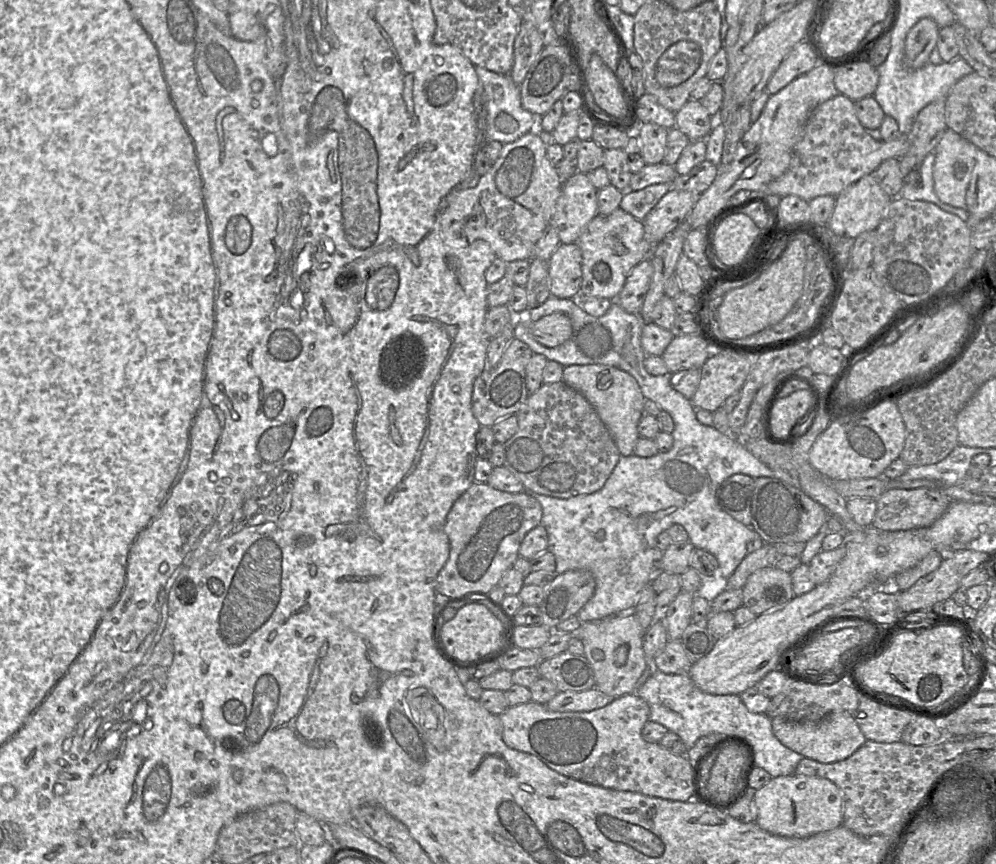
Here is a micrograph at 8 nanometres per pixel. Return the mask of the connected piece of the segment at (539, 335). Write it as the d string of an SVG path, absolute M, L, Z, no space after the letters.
M561 312L543 316L535 322L529 321L528 329L533 339L549 348L563 344L573 333L571 320Z

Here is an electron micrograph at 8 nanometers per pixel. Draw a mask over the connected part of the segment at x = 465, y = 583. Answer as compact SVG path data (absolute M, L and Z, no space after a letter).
M473 482L449 511L445 533L449 538L449 557L436 579L436 592L447 597L471 591L490 591L503 573L517 560L525 535L541 525L542 507L526 493L508 493L487 483Z

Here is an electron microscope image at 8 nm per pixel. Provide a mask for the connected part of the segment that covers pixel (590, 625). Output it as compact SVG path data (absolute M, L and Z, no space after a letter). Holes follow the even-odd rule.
M633 611L581 623L573 637L579 638L584 645L584 656L594 673L594 688L613 698L635 693L636 683L647 667L646 655L643 651L644 633ZM623 644L628 646L628 657L626 663L619 666L615 663L614 653Z

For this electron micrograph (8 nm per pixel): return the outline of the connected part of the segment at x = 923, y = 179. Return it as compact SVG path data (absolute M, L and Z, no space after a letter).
M934 152L929 153L921 162L918 169L907 174L899 196L908 200L922 200L937 205L942 210L955 214L967 221L971 213L942 202L934 189L933 179Z

